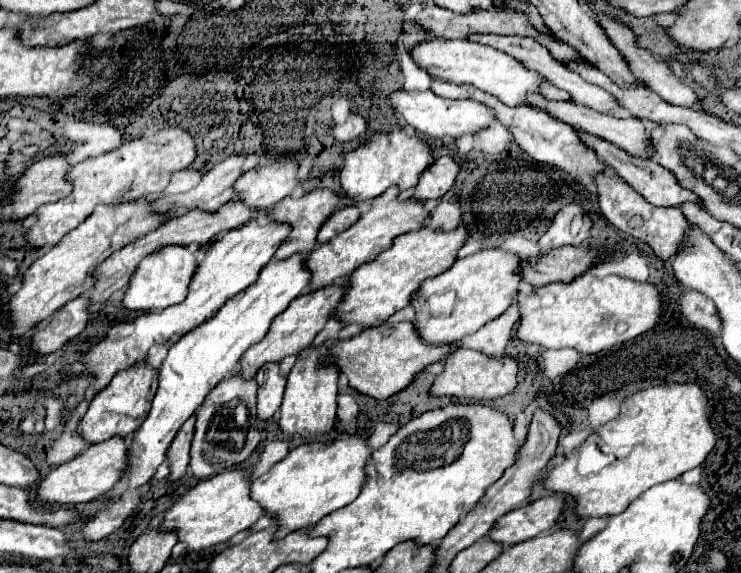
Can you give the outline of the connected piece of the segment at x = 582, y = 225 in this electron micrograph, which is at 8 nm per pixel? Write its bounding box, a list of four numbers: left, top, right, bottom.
[538,205,592,253]

